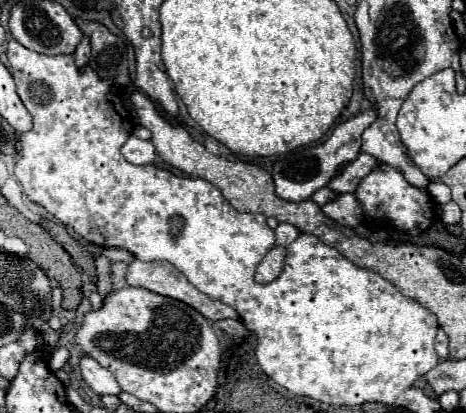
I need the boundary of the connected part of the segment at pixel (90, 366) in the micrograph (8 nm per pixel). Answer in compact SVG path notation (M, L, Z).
M83 356L81 360L79 360L79 368L81 368L81 376L83 376L83 380L87 382L87 386L93 390L93 392L97 392L97 394L119 394L121 392L121 388L119 388L119 384L117 384L117 380L115 380L115 376L109 372L109 370L105 370L103 366L99 366L99 362L95 362L93 358L89 358L89 356Z

